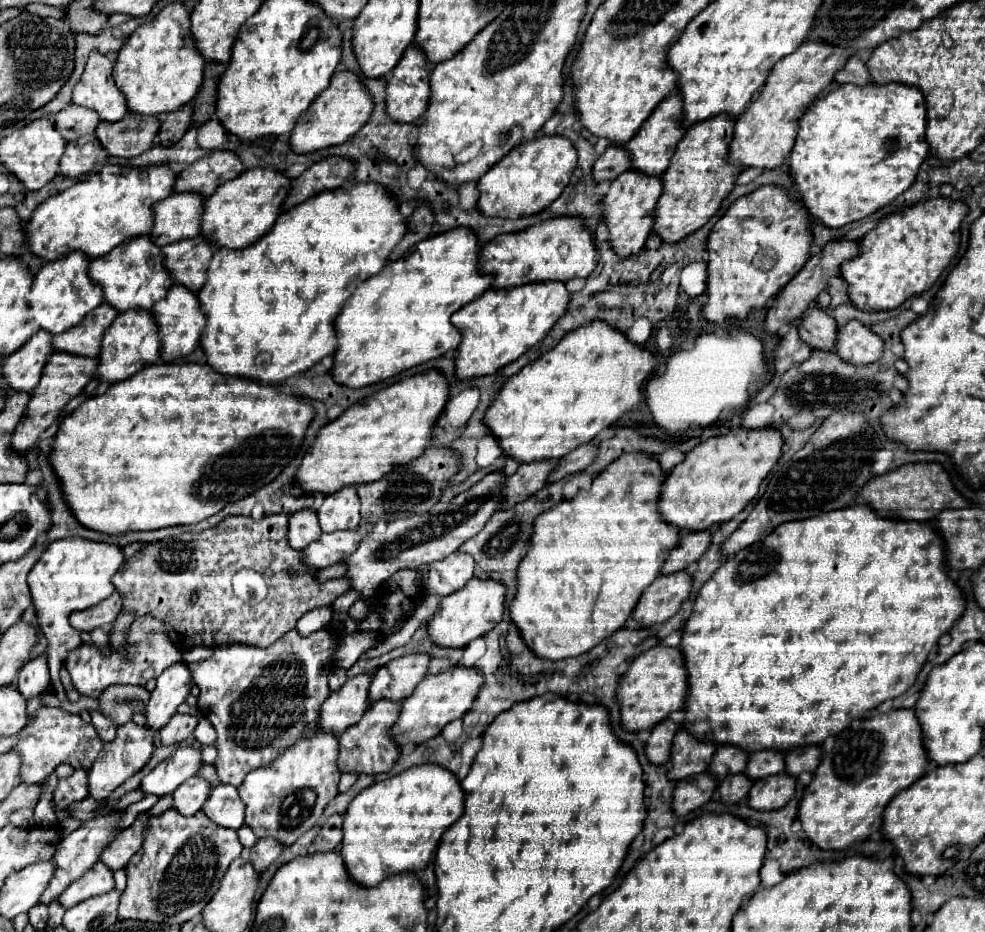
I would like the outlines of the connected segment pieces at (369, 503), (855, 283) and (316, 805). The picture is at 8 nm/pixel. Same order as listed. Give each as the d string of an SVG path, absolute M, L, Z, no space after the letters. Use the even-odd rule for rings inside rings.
M428 447L420 457L412 459L408 465L394 469L390 475L366 485L358 485L358 497L362 503L362 519L370 523L390 521L396 517L424 515L432 505L442 499L446 481L458 473L458 457L446 447Z
M930 197L926 201L918 201L902 211L894 211L886 217L882 217L874 229L870 229L862 239L860 239L860 253L842 263L840 277L848 283L848 297L852 305L860 311L890 311L902 305L906 299L912 295L920 295L928 291L934 281L942 275L942 271L948 267L952 257L958 251L960 243L960 223L966 217L968 207L964 201L952 201L946 197Z
M318 731L312 739L300 739L298 743L294 743L294 747L284 751L268 767L258 767L250 771L250 775L246 775L244 783L238 787L240 799L246 805L244 825L248 825L256 837L272 837L282 845L296 843L300 835L304 835L318 823L324 807L338 795L340 771L336 767L336 759L338 759L338 737L332 733Z

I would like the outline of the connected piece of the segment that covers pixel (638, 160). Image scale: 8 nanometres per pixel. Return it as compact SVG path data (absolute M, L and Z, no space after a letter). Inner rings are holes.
M678 93L666 97L654 111L652 115L640 125L636 135L624 145L624 151L630 157L630 169L640 171L644 175L662 175L676 151L678 139L682 139L684 131L678 131L674 123L678 123L678 111L682 111L682 103L678 103Z

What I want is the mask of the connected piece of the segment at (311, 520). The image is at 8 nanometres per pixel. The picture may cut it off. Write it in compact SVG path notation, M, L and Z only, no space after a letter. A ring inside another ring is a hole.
M302 509L288 519L288 545L292 549L302 549L310 539L318 539L322 535L318 527L318 517L310 509Z

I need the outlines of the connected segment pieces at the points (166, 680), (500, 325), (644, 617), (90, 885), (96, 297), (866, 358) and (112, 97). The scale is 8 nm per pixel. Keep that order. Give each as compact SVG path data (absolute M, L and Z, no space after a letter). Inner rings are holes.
M176 663L168 667L158 679L156 679L156 689L150 693L150 701L146 705L144 717L146 717L146 729L158 731L170 721L172 715L176 715L176 709L180 703L186 701L190 695L190 671L186 671L184 663Z
M530 283L510 287L510 291L486 291L452 315L452 325L462 333L456 353L456 379L472 379L492 375L504 365L516 361L524 351L540 343L550 327L566 311L568 291L564 283Z
M686 571L654 579L654 583L644 589L634 613L630 615L630 619L636 621L636 629L650 629L656 623L668 621L690 595L690 587L692 579Z
M94 863L94 867L90 867L90 871L86 871L80 879L76 879L60 897L58 903L64 909L70 909L74 905L78 905L84 899L102 895L110 889L114 889L114 879L112 879L112 871L108 871L108 867L102 867L102 863Z
M66 255L66 259L58 259L54 263L44 263L44 267L34 277L32 289L26 297L28 301L28 321L40 325L40 329L58 335L78 325L86 313L102 303L102 289L90 281L88 263L82 255Z
M848 321L838 329L834 353L850 365L870 365L882 357L882 339L860 321Z
M90 53L82 79L74 87L72 103L96 111L100 121L116 123L126 115L126 103L118 87L114 87L112 61L106 55Z

